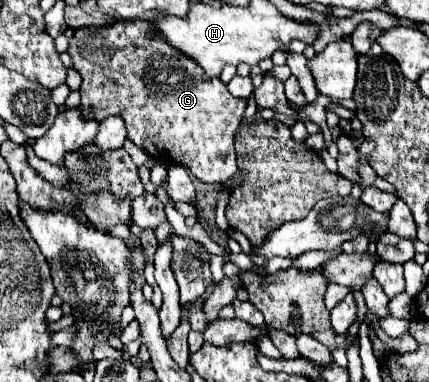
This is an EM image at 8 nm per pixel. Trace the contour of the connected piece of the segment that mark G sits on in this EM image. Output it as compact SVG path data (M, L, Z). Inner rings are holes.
M124 21L112 23L108 27L84 27L84 31L76 31L70 39L68 55L72 57L74 69L82 75L82 111L88 119L102 121L110 115L120 115L128 129L128 139L132 139L140 149L152 155L160 163L178 163L192 171L196 179L202 183L224 183L228 177L236 173L236 151L234 151L234 135L242 121L244 109L248 105L246 99L236 99L230 95L226 83L220 77L204 75L202 67L188 59L188 55L180 55L170 43L164 43L156 31L152 31L152 23L144 21Z

